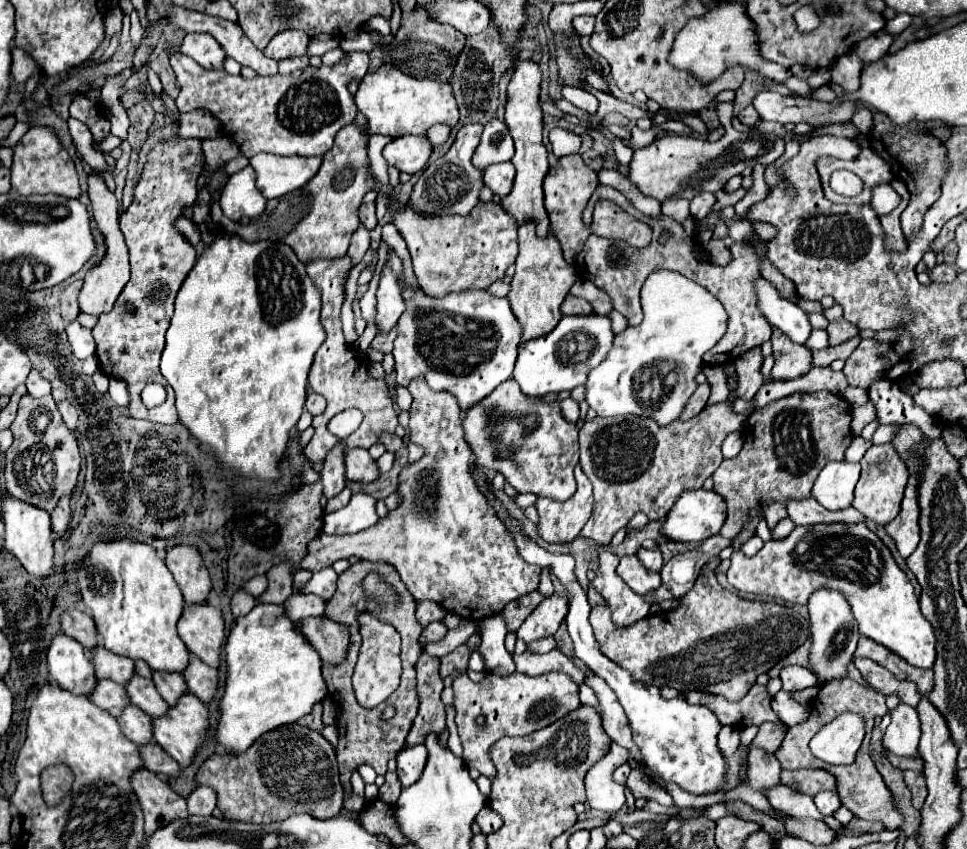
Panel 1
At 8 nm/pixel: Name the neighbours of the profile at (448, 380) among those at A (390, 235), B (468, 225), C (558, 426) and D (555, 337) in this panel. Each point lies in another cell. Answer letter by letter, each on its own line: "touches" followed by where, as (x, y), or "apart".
A: touches (403, 266)
B: touches (448, 292)
C: touches (487, 395)
D: touches (516, 360)

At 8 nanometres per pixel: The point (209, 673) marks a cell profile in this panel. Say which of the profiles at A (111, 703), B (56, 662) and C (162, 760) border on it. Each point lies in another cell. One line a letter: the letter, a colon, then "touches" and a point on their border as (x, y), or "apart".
A: apart
B: apart
C: apart

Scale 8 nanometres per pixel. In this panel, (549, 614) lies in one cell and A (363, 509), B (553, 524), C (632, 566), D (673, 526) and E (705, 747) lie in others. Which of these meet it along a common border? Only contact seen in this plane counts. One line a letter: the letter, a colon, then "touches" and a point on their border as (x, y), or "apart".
A: apart
B: apart
C: apart
D: apart
E: touches (567, 606)

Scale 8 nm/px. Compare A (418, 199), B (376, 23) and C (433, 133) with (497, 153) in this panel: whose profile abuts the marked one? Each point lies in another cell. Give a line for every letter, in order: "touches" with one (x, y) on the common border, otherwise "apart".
A: touches (474, 150)
B: apart
C: apart

